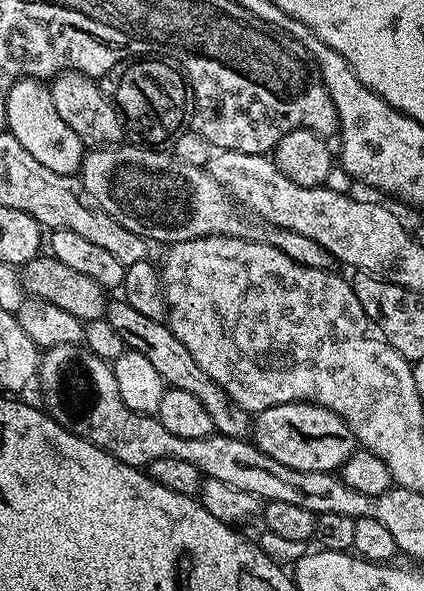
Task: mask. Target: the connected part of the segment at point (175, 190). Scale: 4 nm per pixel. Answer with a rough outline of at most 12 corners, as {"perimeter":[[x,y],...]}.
{"perimeter":[[146,144],[83,156],[83,187],[129,232],[220,234],[334,271],[301,232],[245,212],[204,167]]}

